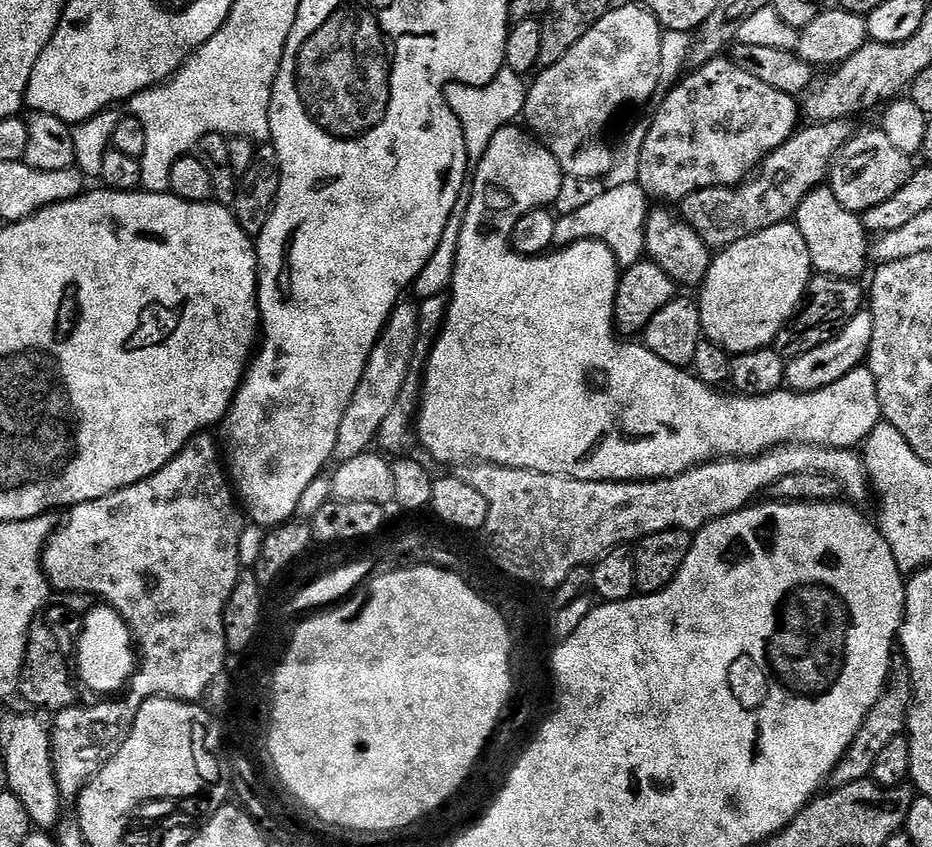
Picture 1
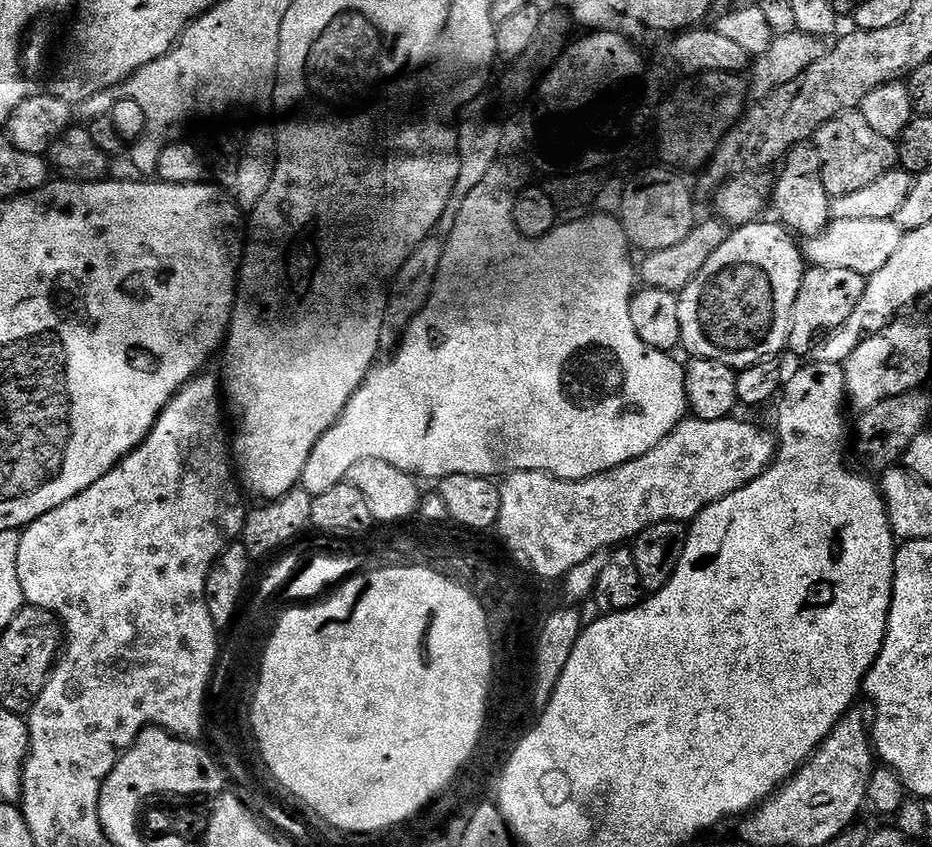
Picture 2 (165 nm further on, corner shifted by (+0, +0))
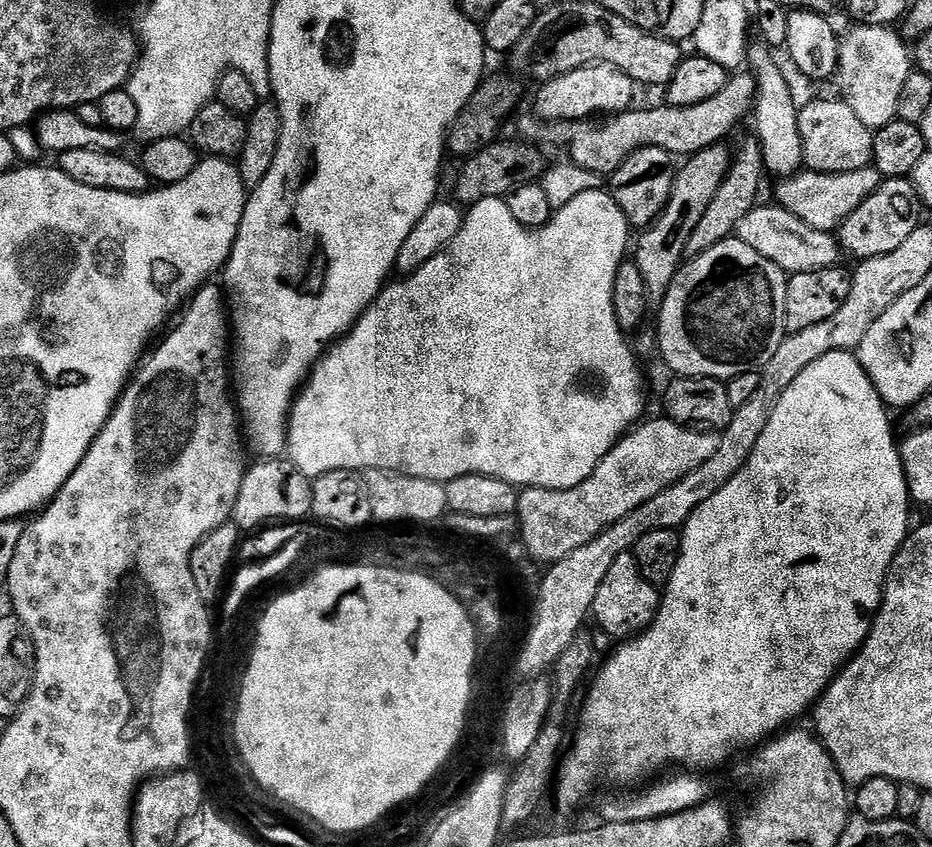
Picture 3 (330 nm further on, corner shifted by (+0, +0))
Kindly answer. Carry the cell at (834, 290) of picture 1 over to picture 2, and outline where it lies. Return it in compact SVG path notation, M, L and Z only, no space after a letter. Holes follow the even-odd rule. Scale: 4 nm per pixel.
M809 267L802 278L798 298L794 298L787 351L793 352L796 356L807 357L829 334L843 326L846 318L850 318L850 314L854 314L854 306L858 306L858 302L862 302L865 279L862 274L854 274L854 270L826 270L825 268Z

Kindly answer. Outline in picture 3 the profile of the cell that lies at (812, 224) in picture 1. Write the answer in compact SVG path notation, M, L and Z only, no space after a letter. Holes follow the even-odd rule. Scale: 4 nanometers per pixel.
M756 42L749 47L747 67L754 70L758 77L758 91L754 105L756 116L755 135L760 141L760 149L764 155L765 173L776 175L776 178L787 178L796 175L804 168L804 151L802 150L802 134L798 130L800 108L792 97L792 88L784 77L782 69L776 65L773 49L763 42Z

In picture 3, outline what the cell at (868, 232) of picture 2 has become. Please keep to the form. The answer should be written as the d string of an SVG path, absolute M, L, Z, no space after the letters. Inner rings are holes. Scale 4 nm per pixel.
M771 207L752 208L750 214L746 214L742 222L738 222L734 233L735 239L746 242L746 246L758 250L762 258L770 258L770 262L774 262L782 271L789 274L826 270L835 268L841 263L842 249L833 233L814 230L806 226L806 222L802 222L800 218L794 218L794 214L790 214L785 208Z

